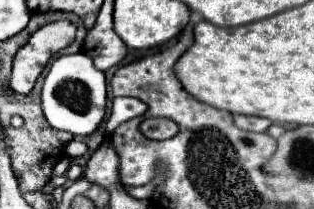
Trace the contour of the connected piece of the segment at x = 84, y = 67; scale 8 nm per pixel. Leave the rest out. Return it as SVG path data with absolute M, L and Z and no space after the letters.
M85 53L61 55L49 67L49 73L41 91L41 109L47 123L55 129L69 131L75 137L91 135L105 117L107 105L107 83L103 71L95 69L91 57Z

